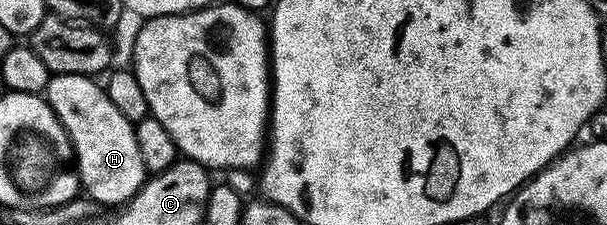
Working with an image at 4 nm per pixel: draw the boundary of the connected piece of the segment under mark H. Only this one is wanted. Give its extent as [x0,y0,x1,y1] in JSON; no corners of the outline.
[46,73,146,207]

